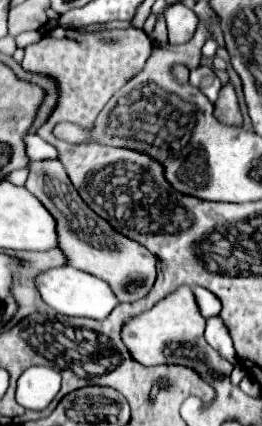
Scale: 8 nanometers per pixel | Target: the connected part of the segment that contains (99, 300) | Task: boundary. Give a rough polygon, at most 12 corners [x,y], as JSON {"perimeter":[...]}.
{"perimeter":[[78,268],[36,278],[64,316],[104,320],[118,304],[108,282]]}

